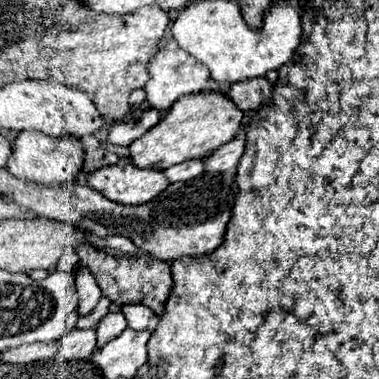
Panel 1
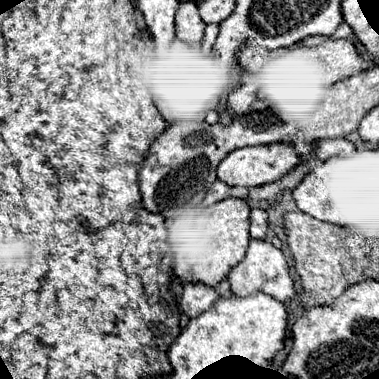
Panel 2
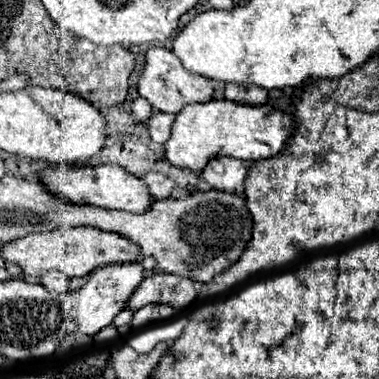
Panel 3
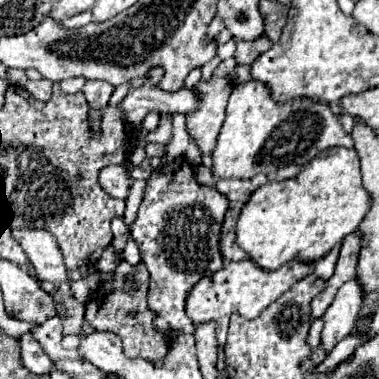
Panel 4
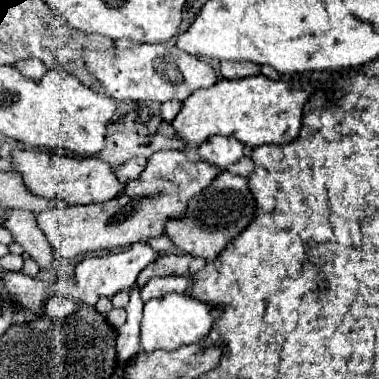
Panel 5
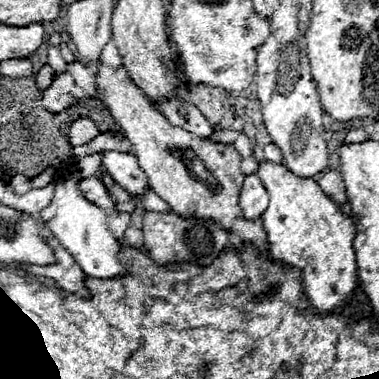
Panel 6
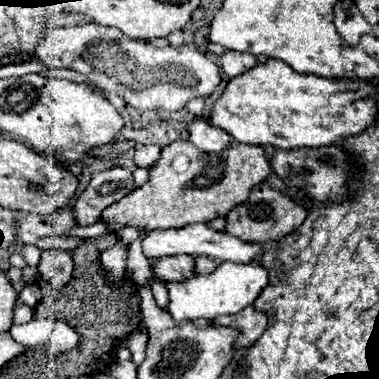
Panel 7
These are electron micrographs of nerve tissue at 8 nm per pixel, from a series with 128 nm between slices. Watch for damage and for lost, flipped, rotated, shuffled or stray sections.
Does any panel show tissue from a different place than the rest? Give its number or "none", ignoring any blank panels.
4

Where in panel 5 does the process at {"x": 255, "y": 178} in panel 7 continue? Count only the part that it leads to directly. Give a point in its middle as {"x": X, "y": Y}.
{"x": 170, "y": 180}

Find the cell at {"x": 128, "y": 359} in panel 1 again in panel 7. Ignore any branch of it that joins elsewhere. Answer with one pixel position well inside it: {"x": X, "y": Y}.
{"x": 234, "y": 286}

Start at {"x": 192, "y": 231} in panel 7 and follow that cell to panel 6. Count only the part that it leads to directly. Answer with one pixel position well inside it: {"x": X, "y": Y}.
{"x": 124, "y": 168}

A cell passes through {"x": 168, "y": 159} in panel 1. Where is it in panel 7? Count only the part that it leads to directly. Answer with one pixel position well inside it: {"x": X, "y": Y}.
{"x": 272, "y": 106}

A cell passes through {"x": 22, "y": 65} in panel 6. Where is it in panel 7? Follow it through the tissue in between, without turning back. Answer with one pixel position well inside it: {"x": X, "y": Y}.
{"x": 24, "y": 314}

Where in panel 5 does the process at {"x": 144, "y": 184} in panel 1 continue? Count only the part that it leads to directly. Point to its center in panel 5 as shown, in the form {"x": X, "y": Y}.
{"x": 77, "y": 181}

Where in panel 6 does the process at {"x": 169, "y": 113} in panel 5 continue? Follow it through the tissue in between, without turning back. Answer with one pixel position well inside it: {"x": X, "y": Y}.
{"x": 272, "y": 154}

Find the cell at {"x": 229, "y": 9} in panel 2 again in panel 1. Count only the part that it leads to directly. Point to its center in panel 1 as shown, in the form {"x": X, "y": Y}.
{"x": 79, "y": 344}

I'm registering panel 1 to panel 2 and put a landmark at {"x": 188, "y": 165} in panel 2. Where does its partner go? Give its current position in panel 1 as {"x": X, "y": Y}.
{"x": 183, "y": 216}

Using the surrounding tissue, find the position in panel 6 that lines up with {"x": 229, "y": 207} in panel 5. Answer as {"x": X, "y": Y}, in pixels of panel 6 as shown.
{"x": 194, "y": 229}

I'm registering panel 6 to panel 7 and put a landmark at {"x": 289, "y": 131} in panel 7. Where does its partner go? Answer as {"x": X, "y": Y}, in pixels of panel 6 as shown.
{"x": 291, "y": 256}

